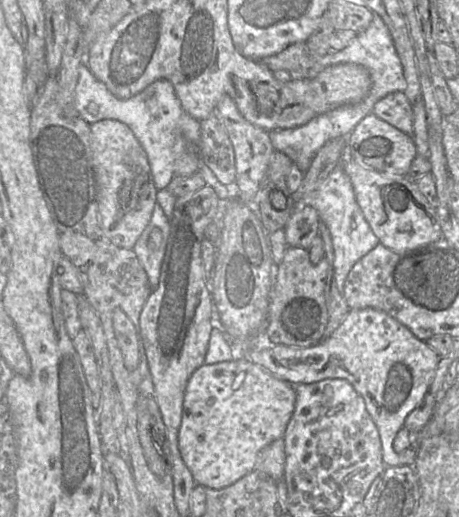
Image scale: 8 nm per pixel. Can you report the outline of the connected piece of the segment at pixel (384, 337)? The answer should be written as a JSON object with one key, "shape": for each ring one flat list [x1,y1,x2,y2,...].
{"shape":[[374,308,353,309,326,340,308,348,272,344,266,340,264,327,260,334,251,339,247,351,244,352,245,358,292,385,311,384,325,379,348,381,364,399,366,409,378,428,384,463,387,466,405,465,399,453,393,449,393,442,397,433,404,428,407,416,427,394,435,377,440,356,395,318]]}

